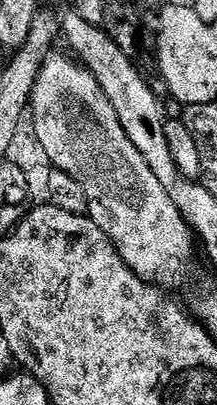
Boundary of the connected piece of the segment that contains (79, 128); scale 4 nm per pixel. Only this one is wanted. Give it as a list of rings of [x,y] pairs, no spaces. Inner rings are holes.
[[[52,52],[44,60],[30,93],[28,114],[34,117],[33,137],[48,154],[51,167],[68,172],[68,176],[72,176],[72,180],[84,188],[84,196],[88,196],[86,214],[98,225],[100,232],[110,238],[110,243],[124,264],[128,264],[136,276],[159,288],[180,285],[182,278],[190,274],[194,246],[196,250],[194,231],[184,216],[180,216],[176,204],[172,204],[168,192],[164,192],[164,184],[160,184],[152,168],[148,168],[144,156],[136,152],[124,128],[120,128],[120,120],[116,120],[116,108],[112,108],[108,96],[104,96],[104,88],[96,84],[96,76],[92,76],[92,72],[69,53],[58,53]]]

